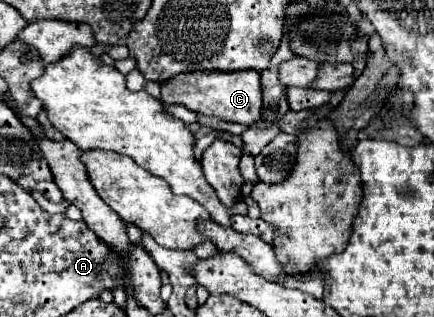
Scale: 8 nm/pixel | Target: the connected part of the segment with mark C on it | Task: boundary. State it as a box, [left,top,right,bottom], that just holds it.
[162,69,262,125]

